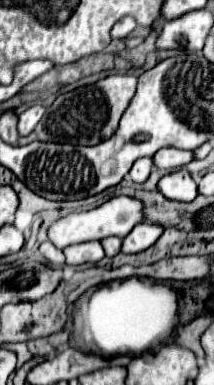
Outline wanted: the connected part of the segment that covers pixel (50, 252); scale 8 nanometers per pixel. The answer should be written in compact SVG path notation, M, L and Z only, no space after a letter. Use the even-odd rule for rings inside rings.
M44 241L40 245L40 253L42 257L50 263L50 265L64 265L64 253L60 249L56 249L50 241Z

